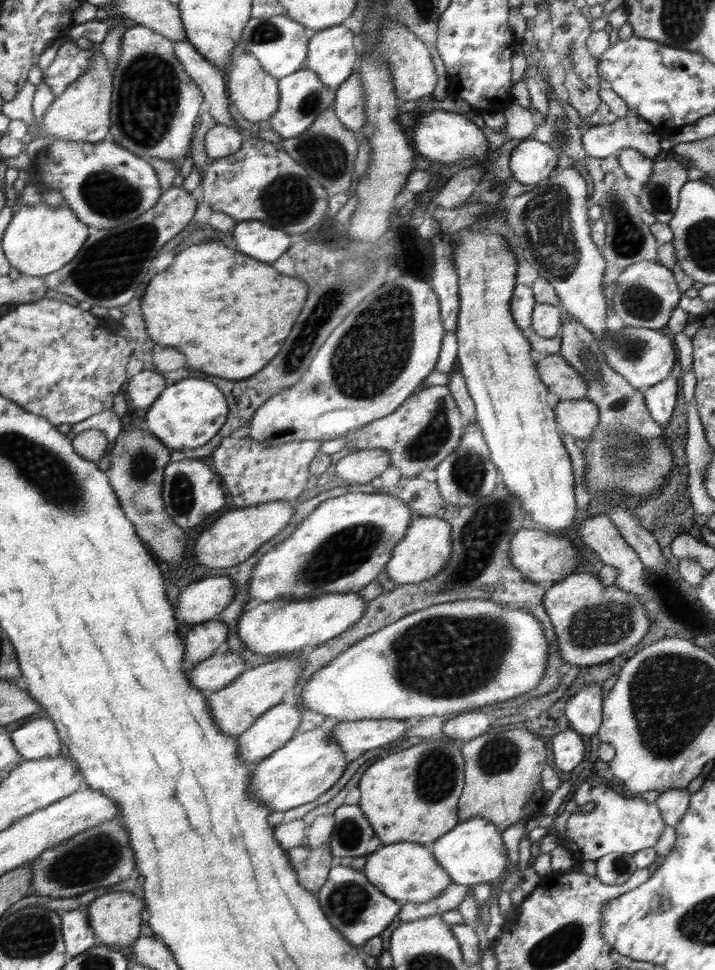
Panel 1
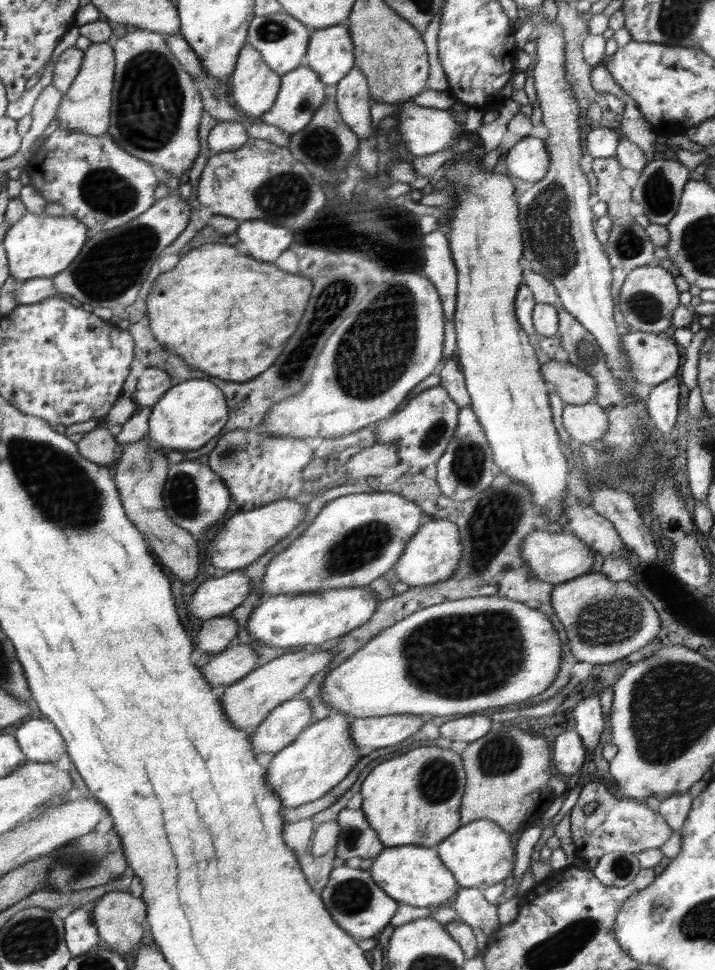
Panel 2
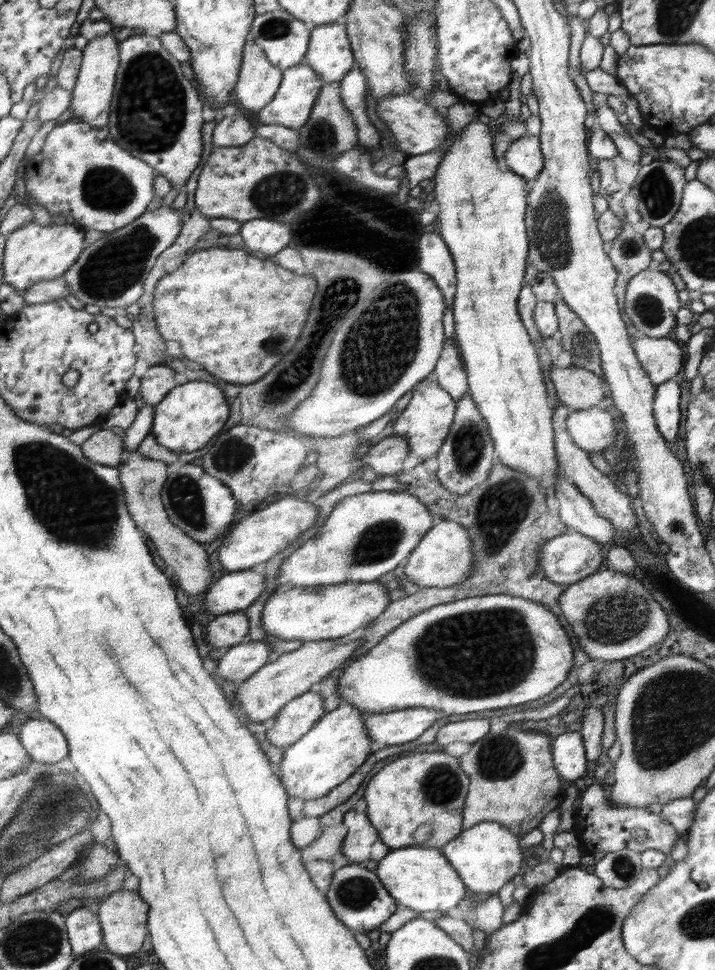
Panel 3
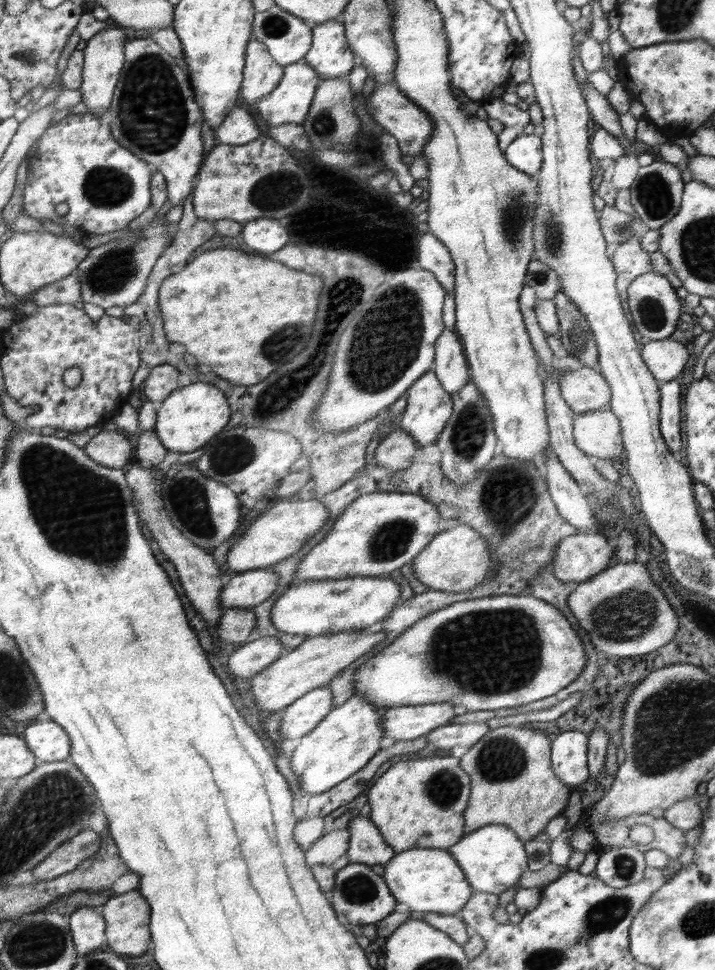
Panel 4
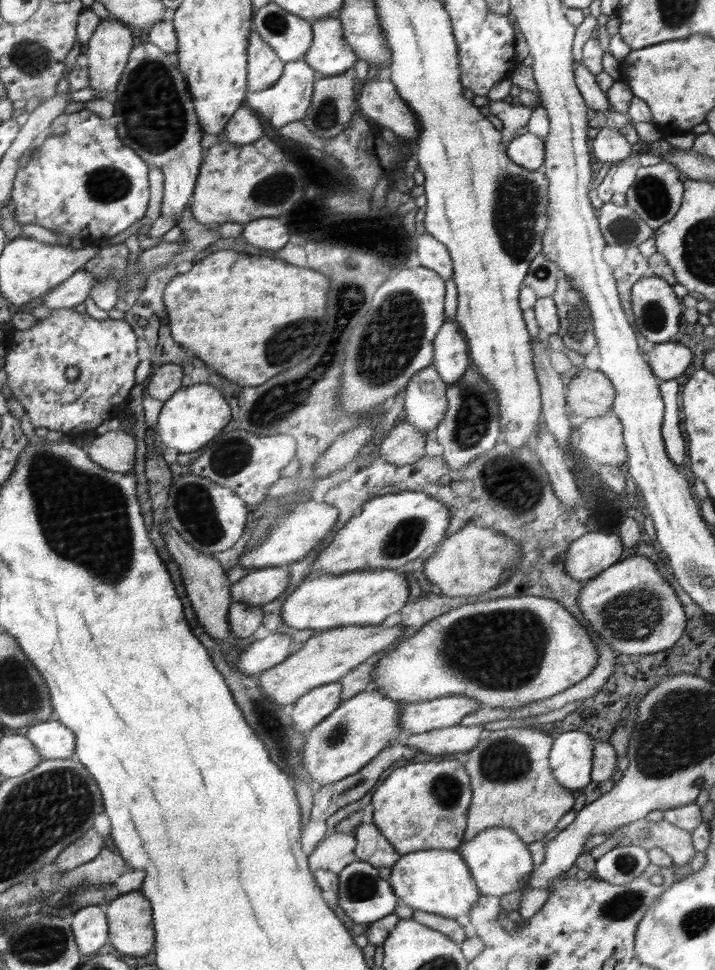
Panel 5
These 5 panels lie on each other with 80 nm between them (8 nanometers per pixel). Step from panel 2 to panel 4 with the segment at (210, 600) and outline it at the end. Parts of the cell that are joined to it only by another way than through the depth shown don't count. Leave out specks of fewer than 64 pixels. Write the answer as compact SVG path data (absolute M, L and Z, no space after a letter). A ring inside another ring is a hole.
M270 568L240 571L228 578L226 588L221 591L224 608L255 608L268 600L278 588L279 574Z

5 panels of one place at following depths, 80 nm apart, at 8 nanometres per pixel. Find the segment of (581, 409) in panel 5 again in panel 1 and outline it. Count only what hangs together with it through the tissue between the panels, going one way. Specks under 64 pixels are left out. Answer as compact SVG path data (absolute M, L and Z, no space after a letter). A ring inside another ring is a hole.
M556 354L538 361L541 379L549 386L556 400L585 400L586 382L578 371L564 358Z

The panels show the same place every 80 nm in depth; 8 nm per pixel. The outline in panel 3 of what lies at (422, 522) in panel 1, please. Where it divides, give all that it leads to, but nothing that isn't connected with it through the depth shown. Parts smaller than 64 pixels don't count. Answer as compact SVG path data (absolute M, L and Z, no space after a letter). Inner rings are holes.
M444 519L438 525L433 526L421 542L414 548L407 558L404 566L404 576L420 588L444 588L462 584L471 575L473 570L474 548L473 542L465 528L456 521Z

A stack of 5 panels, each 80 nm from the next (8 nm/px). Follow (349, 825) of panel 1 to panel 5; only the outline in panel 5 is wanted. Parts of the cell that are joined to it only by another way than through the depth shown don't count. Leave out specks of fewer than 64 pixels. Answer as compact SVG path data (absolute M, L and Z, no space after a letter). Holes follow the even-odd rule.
M361 823L354 832L356 846L354 854L358 861L366 861L374 867L394 867L401 853L373 823Z

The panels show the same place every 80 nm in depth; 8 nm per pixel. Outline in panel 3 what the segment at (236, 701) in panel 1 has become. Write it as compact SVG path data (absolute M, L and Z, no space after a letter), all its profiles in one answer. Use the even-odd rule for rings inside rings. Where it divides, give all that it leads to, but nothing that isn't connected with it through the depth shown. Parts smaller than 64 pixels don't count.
M338 639L304 641L301 643L300 648L289 653L281 654L278 658L273 658L270 662L260 667L252 676L236 684L237 689L235 692L240 703L239 711L242 712L243 718L247 721L249 718L252 722L268 723L291 700L294 700L297 696L304 695L315 684L318 684L329 674L332 674L332 670L340 668L362 645L357 640L347 640L346 643L340 642Z

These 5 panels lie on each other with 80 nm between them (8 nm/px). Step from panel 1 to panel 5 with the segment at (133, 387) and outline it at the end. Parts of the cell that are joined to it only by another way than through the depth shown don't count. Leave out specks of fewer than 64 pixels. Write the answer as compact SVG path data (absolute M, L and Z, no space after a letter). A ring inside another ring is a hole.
M168 363L153 369L145 383L145 392L155 400L166 402L180 391L182 368L178 364Z

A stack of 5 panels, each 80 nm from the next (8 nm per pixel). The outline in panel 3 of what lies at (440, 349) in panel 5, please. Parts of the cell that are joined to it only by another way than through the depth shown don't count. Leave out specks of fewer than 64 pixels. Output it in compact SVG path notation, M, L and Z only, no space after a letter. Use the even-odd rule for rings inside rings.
M445 338L434 374L437 384L445 389L455 402L469 392L469 379L464 360L462 360L460 349L452 339Z

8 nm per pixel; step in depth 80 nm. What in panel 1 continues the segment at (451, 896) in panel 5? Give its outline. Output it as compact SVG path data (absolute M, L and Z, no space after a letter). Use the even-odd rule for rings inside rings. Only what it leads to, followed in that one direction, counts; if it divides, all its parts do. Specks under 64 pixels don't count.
M398 842L394 844L382 845L378 851L367 855L367 861L364 870L361 871L376 888L381 889L386 896L392 900L399 900L403 903L422 904L438 898L443 891L446 891L452 883L449 874L438 864L438 860L433 855L430 846L414 842Z

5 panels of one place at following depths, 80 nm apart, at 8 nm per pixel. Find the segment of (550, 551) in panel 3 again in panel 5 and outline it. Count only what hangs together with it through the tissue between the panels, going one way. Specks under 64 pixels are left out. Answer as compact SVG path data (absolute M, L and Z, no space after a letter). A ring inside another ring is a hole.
M588 532L566 551L565 571L576 580L593 579L620 561L624 550L618 534Z

